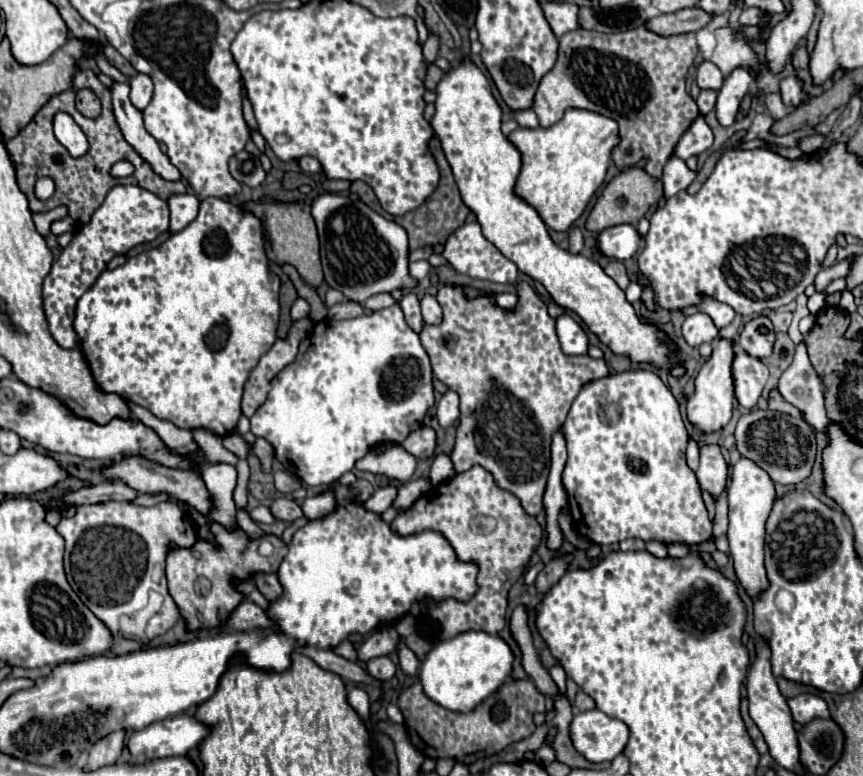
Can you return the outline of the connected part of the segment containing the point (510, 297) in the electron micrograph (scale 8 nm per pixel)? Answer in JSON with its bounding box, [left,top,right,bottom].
[492,292,518,312]

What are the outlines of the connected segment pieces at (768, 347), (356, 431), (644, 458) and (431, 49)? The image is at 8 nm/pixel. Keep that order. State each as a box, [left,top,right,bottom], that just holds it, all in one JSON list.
[[738,316,776,360],[250,304,434,484],[562,368,712,546],[424,36,438,64]]

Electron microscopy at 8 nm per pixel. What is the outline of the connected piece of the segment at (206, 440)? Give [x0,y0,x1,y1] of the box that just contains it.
[192,429,232,462]

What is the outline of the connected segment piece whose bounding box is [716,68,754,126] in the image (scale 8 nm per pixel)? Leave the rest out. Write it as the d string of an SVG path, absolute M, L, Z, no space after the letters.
M746 68L734 70L728 78L724 78L724 86L718 92L718 102L716 102L716 116L722 126L732 126L734 116L738 112L740 100L748 92L748 86L752 84L752 74Z

